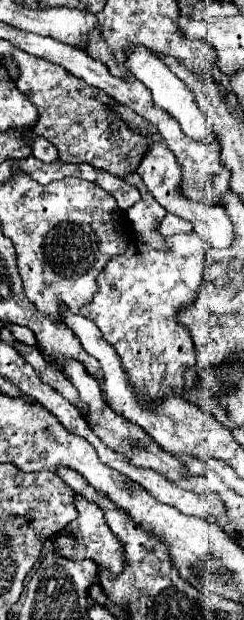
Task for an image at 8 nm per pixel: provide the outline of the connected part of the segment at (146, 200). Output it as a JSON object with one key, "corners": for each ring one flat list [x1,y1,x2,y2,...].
{"corners":[[137,172,133,174,127,174,123,178,125,182,133,184,135,188,139,188,141,192,141,200,137,204,133,204,133,208,127,210,127,218,133,222,135,230,137,230,137,238,145,244,149,244,151,248,153,246,163,246,163,236,157,234,157,224,165,218,165,210,163,206,149,194,149,190,145,190,145,186,141,184,141,176]]}

